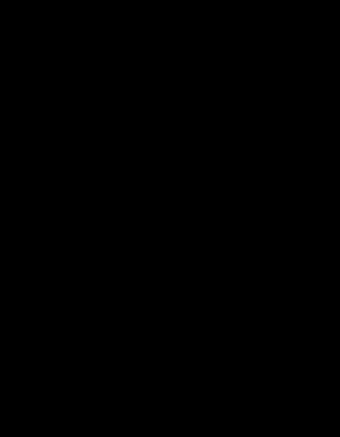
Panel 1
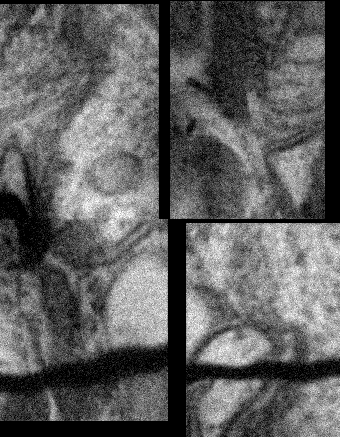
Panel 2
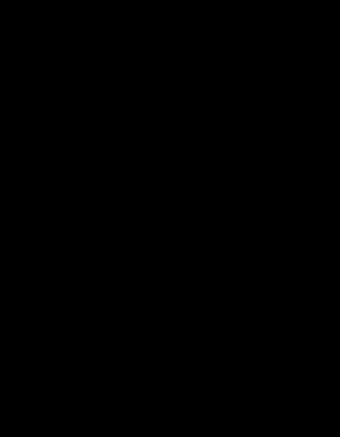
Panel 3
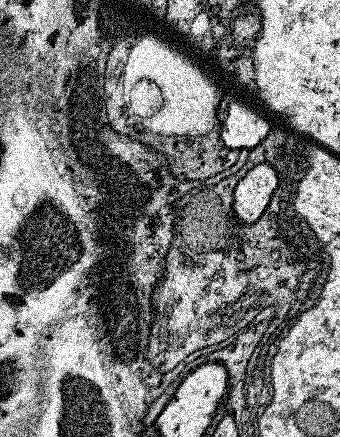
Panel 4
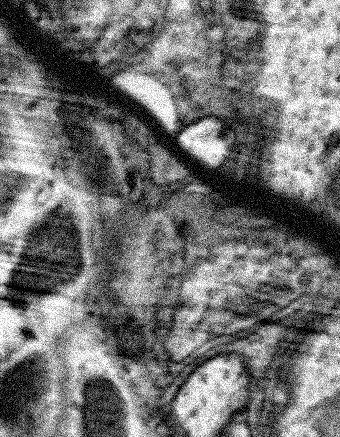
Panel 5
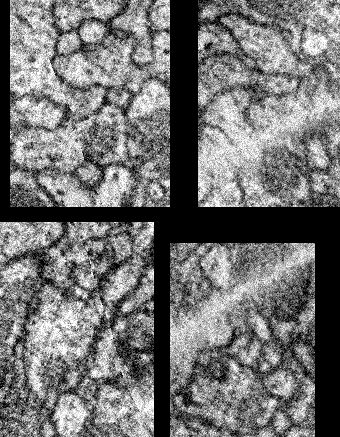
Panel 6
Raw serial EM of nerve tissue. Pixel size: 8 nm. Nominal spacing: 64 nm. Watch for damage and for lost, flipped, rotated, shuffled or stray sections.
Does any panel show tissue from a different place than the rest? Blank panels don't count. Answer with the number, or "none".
6

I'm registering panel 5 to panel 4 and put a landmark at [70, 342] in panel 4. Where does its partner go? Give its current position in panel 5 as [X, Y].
[78, 344]

